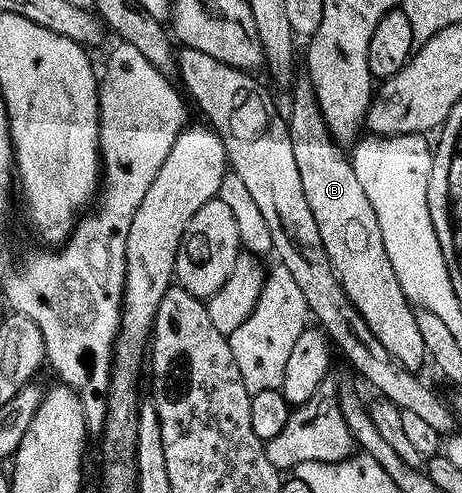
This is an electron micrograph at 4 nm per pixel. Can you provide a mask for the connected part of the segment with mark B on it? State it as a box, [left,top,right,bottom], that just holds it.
[287,75,427,370]

